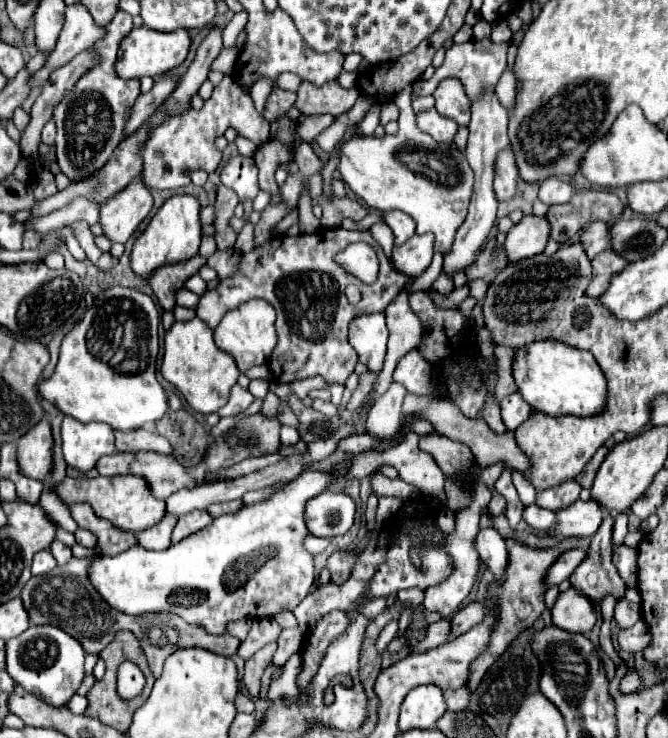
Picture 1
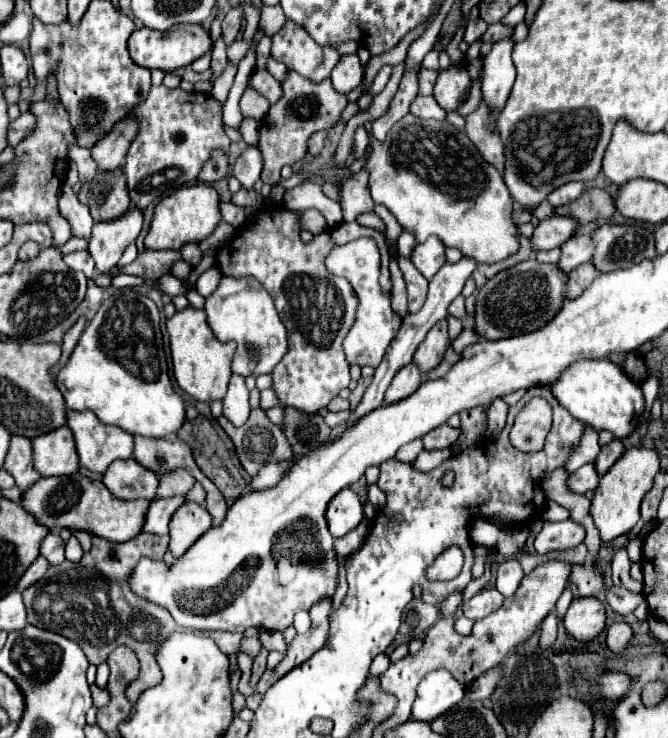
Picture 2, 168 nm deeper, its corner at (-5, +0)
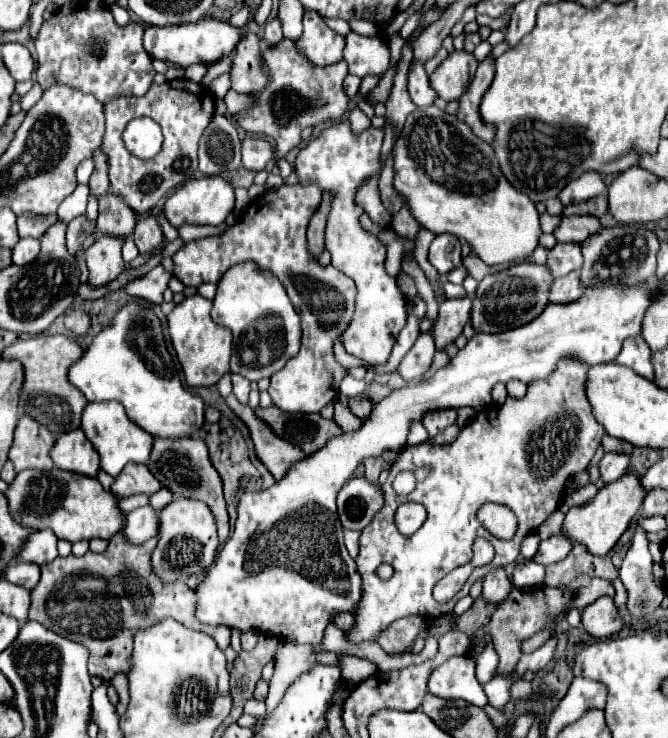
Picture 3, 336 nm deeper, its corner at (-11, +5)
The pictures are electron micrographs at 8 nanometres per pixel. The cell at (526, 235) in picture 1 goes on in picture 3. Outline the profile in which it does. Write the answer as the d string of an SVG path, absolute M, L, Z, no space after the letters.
M592 215L562 217L562 225L554 235L558 243L582 243L584 239L588 239L588 235L596 235L600 227L602 227L600 219Z

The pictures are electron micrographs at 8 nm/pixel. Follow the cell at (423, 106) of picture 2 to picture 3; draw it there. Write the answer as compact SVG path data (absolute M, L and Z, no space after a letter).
M412 61L410 63L410 71L408 71L408 93L410 93L410 99L418 107L428 107L438 97L436 91L430 87L428 75L426 75L424 65L420 61Z

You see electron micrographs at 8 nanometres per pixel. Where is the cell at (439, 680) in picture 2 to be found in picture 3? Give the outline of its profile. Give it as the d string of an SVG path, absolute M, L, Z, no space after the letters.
M452 657L436 667L428 679L428 689L442 699L464 699L478 707L488 703L470 657Z

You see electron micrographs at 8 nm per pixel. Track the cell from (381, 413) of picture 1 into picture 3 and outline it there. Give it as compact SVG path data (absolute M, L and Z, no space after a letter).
M430 331L428 333L422 333L420 339L416 339L416 343L412 345L412 349L402 359L402 363L398 367L398 373L406 381L420 379L428 371L434 353L436 353L436 343L432 339L432 333Z

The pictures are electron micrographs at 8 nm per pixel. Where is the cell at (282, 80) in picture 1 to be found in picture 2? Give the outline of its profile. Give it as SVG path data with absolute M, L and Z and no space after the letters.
M268 60L268 64L266 64L266 70L276 78L276 80L284 80L286 76L288 76L288 68L282 64L282 62L278 62L278 60Z

